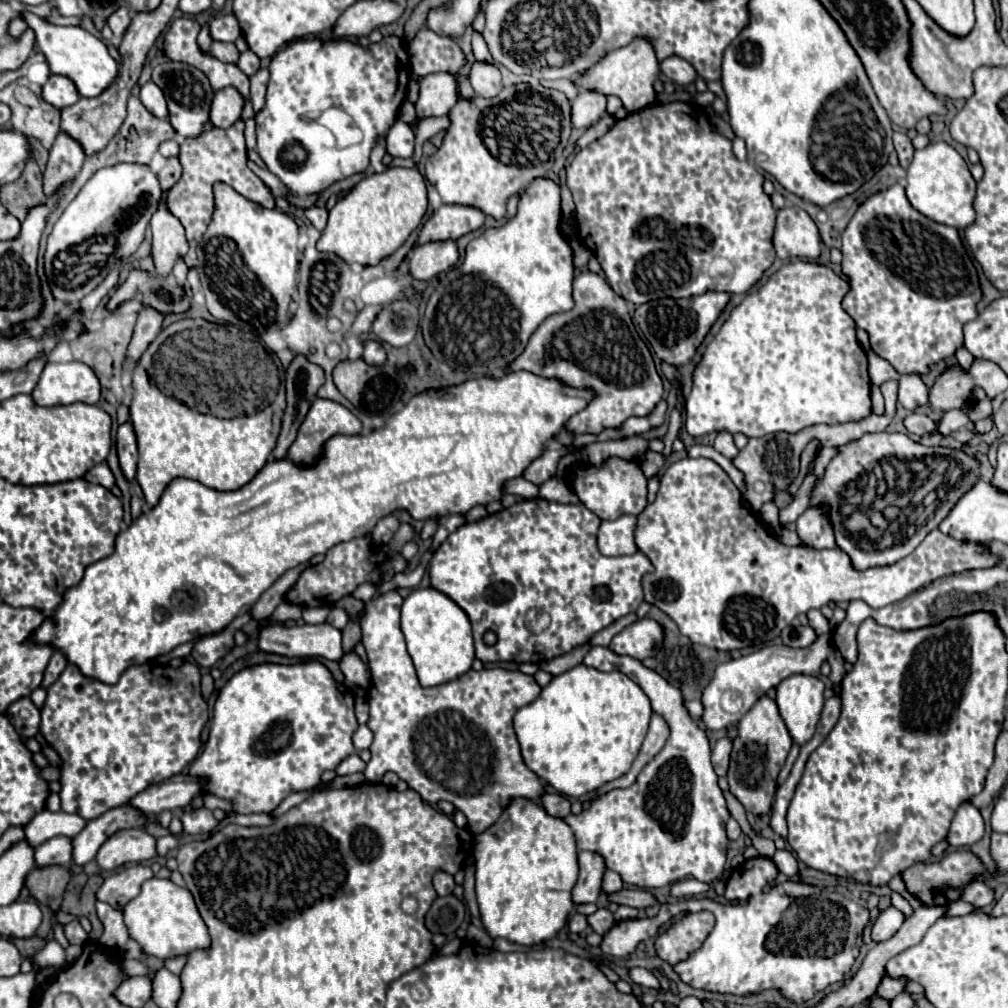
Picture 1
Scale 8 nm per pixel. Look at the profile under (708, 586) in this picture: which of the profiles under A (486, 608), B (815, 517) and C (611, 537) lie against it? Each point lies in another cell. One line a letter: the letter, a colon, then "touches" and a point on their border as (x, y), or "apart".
A: touches (647, 573)
B: touches (817, 548)
C: touches (634, 534)

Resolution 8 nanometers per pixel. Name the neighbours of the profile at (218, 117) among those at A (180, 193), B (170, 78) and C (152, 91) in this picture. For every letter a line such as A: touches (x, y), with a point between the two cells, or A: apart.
A: touches (227, 127)
B: touches (210, 106)
C: apart

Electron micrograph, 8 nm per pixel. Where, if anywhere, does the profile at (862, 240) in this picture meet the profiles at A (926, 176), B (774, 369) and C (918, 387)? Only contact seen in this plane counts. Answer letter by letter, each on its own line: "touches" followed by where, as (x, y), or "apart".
A: touches (924, 214)
B: touches (843, 307)
C: touches (910, 374)

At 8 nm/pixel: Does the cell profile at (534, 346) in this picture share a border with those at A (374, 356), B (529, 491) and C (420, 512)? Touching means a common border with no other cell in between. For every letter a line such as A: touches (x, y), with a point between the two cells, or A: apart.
A: apart
B: apart
C: touches (562, 383)

